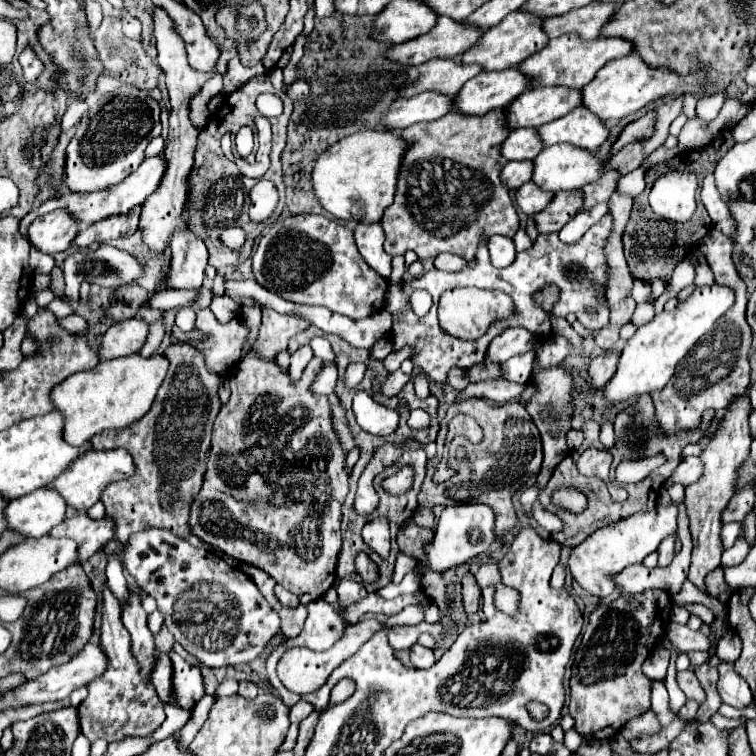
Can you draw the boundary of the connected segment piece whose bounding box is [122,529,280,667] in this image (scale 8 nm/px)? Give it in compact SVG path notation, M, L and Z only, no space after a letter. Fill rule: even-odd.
M140 531L122 551L122 565L136 579L140 591L156 599L158 611L164 615L164 625L172 631L176 641L206 667L252 663L266 651L270 639L280 631L278 613L242 569L230 565L226 559L204 547L192 547L190 543L178 539L172 531Z

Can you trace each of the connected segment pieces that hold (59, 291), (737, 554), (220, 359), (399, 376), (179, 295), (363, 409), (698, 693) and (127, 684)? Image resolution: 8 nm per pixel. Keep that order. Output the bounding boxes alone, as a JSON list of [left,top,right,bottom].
[[52,266,65,298],[722,539,748,567],[190,309,250,377],[382,369,410,397],[146,289,198,311],[354,391,400,436],[676,669,706,703],[78,583,164,741]]

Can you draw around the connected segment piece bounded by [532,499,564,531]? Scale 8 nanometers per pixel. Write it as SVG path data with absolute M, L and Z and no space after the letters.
M536 499L532 505L532 517L536 519L536 523L546 529L546 531L562 531L564 529L564 521L560 517L556 517L554 513L550 513L548 509L542 507L542 503Z

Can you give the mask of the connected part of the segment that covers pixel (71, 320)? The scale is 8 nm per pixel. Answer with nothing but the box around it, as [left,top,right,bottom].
[62,315,88,333]

